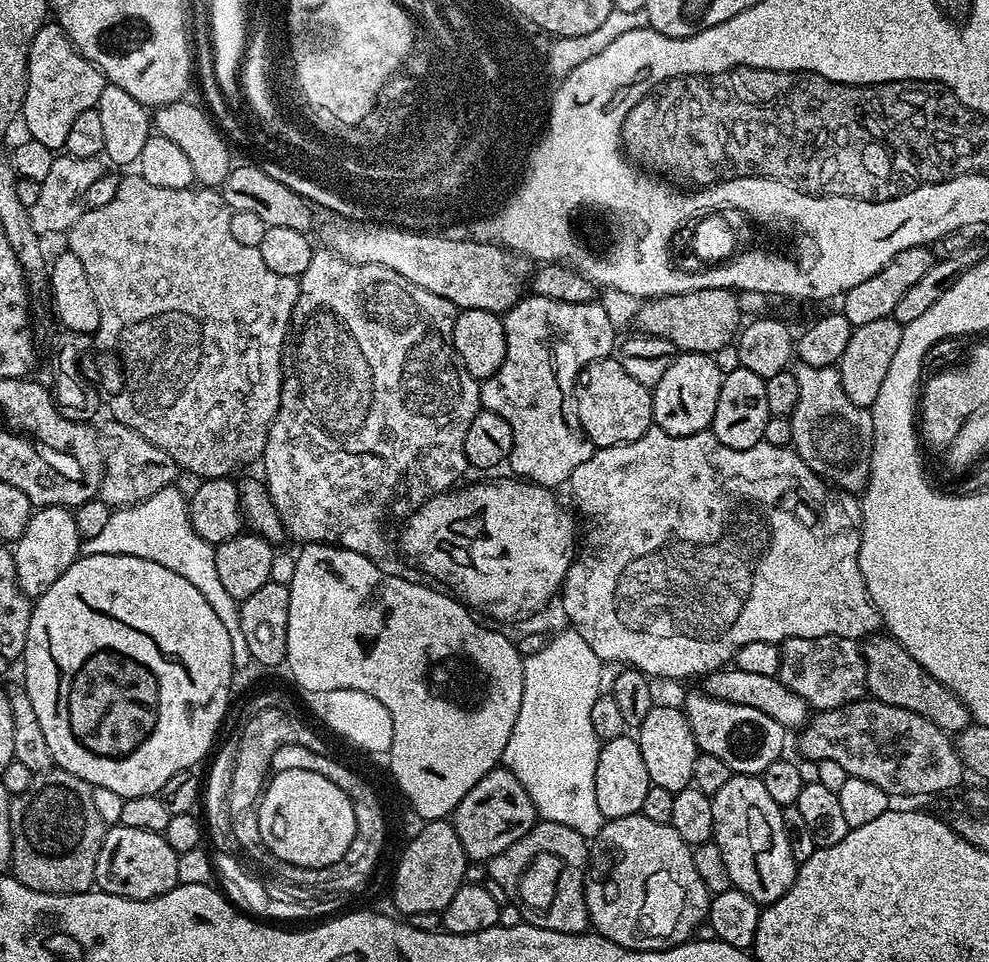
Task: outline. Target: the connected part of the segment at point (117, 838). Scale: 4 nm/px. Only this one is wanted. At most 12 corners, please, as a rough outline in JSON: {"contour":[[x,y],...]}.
{"contour":[[104,833],[95,887],[149,900],[180,883],[163,834]]}

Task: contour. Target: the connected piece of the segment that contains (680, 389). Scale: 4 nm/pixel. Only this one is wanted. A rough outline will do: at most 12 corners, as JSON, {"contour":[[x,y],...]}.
{"contour":[[680,352],[651,389],[655,427],[705,431],[722,373],[709,353]]}

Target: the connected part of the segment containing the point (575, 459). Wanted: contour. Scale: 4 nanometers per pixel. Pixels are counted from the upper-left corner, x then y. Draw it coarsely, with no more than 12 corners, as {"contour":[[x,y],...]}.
{"contour":[[525,295],[480,384],[510,422],[510,465],[567,485],[594,445],[574,382],[617,347],[600,302]]}

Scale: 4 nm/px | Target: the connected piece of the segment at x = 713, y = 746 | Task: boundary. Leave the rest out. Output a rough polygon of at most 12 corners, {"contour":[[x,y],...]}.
{"contour":[[707,694],[682,711],[700,752],[733,774],[781,759],[777,720]]}

